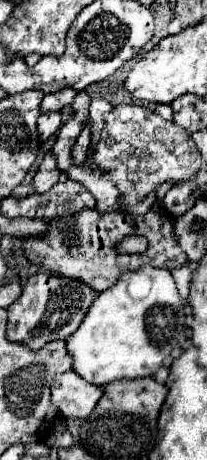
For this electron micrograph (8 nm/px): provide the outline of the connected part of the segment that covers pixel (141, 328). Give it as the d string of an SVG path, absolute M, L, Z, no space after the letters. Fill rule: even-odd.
M141 267L137 271L127 271L125 275L121 275L121 279L113 287L97 295L97 299L93 301L93 307L89 307L85 319L81 321L81 327L65 341L67 351L73 359L73 371L93 385L107 385L113 379L137 379L137 377L155 375L155 371L165 361L165 351L157 341L153 341L147 319L159 317L159 309L179 311L183 307L185 307L185 301L179 297L169 269Z

